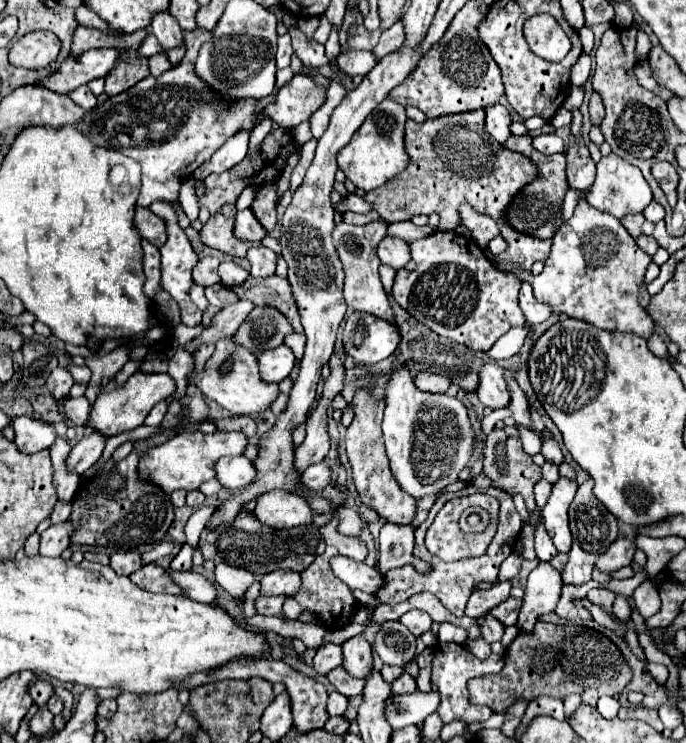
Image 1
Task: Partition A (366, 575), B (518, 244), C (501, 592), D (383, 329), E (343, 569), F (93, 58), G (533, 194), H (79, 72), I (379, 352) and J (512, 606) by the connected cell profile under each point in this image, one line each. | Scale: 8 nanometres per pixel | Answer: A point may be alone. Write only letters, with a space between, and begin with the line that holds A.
A E
B
C
D I
F H
G
J

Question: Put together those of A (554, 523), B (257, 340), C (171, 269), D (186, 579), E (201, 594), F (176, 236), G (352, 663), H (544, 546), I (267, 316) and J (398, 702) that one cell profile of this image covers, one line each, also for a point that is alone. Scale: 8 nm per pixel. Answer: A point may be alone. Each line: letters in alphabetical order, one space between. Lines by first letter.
A
B I
C F
D E
G
H
J

